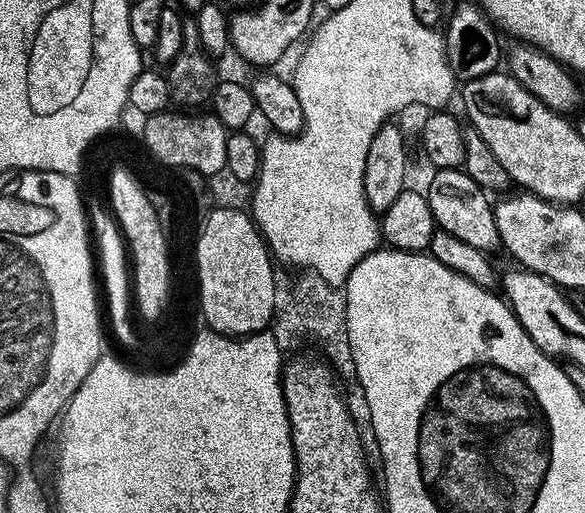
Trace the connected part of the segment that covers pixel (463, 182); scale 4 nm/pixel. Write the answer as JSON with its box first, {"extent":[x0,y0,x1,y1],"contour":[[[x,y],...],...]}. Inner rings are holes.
{"extent":[425,168,500,253],"contour":[[[462,168],[439,169],[433,174],[429,187],[425,189],[428,206],[431,207],[434,224],[463,243],[488,253],[500,250],[497,228],[494,225],[492,200],[481,185],[475,183]]]}

